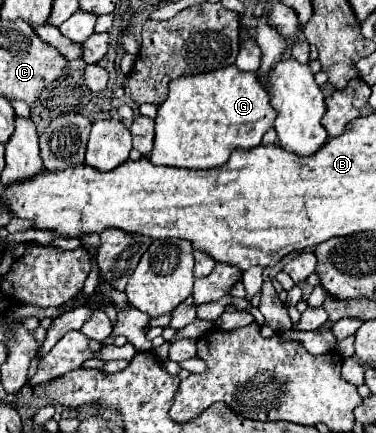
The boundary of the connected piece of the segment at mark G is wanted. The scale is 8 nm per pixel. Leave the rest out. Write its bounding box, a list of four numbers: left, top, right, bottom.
[148,64,276,170]

